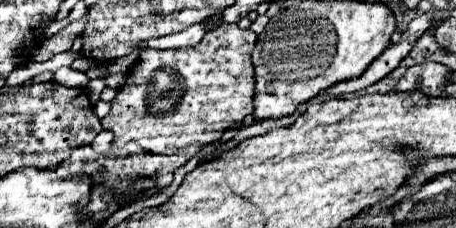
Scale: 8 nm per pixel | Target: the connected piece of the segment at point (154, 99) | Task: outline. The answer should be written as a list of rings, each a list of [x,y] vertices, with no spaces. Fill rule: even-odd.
[[[237,23],[221,25],[215,31],[205,33],[205,37],[195,47],[185,49],[143,49],[137,63],[151,63],[151,71],[147,69],[131,69],[127,73],[125,85],[117,91],[115,99],[111,101],[111,111],[101,119],[103,129],[115,135],[115,143],[129,143],[137,141],[143,151],[147,153],[161,153],[161,155],[175,155],[185,153],[187,157],[197,157],[199,151],[219,141],[223,131],[233,127],[235,123],[243,121],[247,115],[253,113],[253,97],[255,97],[255,75],[251,63],[251,51],[255,47],[257,35],[249,29],[243,31]],[[169,91],[175,91],[175,101],[169,101]]]

